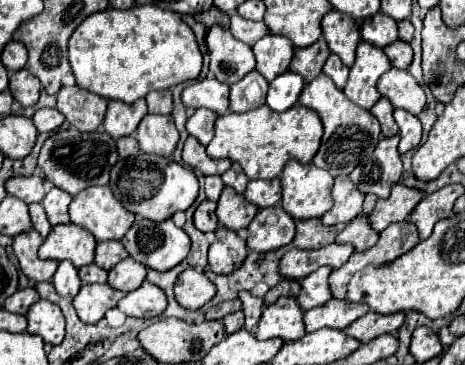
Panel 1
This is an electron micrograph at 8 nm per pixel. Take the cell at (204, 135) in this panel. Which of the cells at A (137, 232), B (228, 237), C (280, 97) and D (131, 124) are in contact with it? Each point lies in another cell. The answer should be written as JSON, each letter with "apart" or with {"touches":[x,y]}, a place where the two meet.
{"A":"apart","B":"apart","C":"apart","D":"apart"}

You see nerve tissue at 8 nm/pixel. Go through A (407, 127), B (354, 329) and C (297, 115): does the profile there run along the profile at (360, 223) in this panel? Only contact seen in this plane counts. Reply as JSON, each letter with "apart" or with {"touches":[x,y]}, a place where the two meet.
{"A":"apart","B":"apart","C":"apart"}

